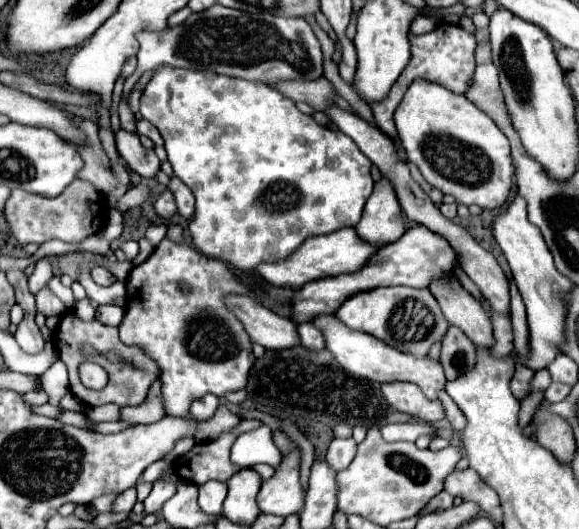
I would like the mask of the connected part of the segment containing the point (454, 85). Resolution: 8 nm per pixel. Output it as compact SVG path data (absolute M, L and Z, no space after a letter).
M439 23L437 29L431 31L431 33L425 33L425 35L413 35L411 33L409 35L409 43L411 43L411 59L409 59L409 65L399 75L399 79L393 85L393 89L389 91L387 99L381 101L381 103L371 105L377 127L385 135L389 135L389 137L397 137L395 123L393 123L393 113L395 113L397 105L401 103L403 93L407 91L407 87L411 85L413 79L421 77L421 79L427 79L427 81L435 81L435 83L441 83L443 87L451 89L453 93L461 93L463 95L467 91L469 81L471 81L471 75L475 71L475 57L473 57L473 51L475 51L475 35L467 33L459 25Z

